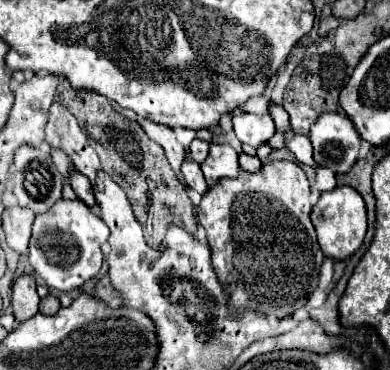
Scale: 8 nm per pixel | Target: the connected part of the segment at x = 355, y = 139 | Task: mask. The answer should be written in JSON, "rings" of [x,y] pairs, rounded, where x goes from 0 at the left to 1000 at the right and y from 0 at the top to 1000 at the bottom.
{"rings":[[[826,308],[795,351],[805,432],[862,470],[892,465],[918,432],[923,368],[882,308]]]}

